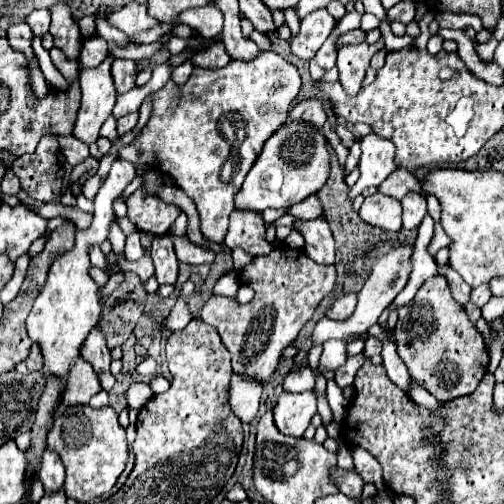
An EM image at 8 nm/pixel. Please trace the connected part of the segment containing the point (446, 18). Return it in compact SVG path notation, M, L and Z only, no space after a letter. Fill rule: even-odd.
M443 12L436 15L436 20L440 28L463 30L466 27L473 27L476 32L483 29L481 19L476 15Z

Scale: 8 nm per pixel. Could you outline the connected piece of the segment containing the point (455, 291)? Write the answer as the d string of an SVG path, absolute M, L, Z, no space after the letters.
M446 264L446 266L440 266L440 268L438 268L438 274L442 274L442 276L448 280L454 300L456 300L458 304L466 306L466 304L470 302L470 286L462 280L462 276L460 276L456 270L452 270L448 264Z

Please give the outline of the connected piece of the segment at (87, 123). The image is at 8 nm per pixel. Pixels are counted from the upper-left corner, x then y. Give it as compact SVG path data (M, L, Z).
M112 54L98 68L82 68L80 86L82 86L82 108L78 112L78 120L74 126L74 136L86 144L96 142L100 126L110 116L116 104L116 88L112 86L110 62Z

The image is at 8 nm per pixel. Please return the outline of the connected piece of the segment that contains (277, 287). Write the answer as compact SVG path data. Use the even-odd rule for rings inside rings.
M276 246L266 256L254 256L238 274L240 284L252 288L256 294L248 304L238 304L224 296L212 296L202 308L202 320L214 326L232 354L232 368L238 374L254 376L260 382L268 382L270 374L278 368L280 354L290 346L302 326L312 318L316 306L336 286L336 268L320 266L306 258L300 250Z

